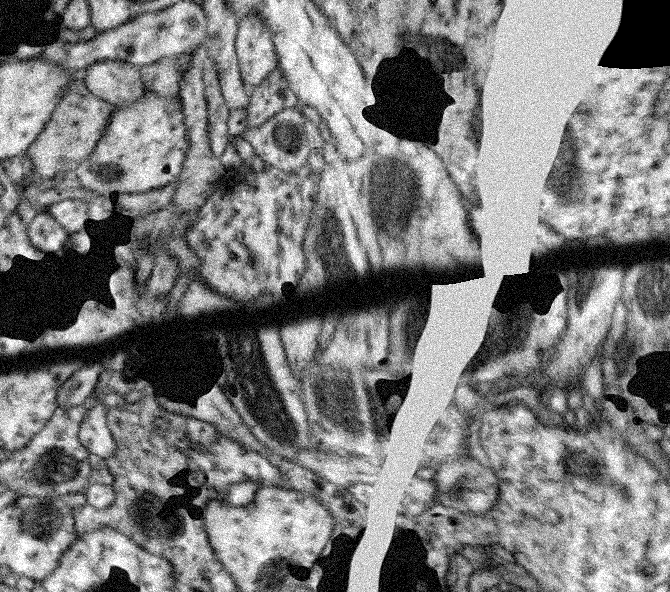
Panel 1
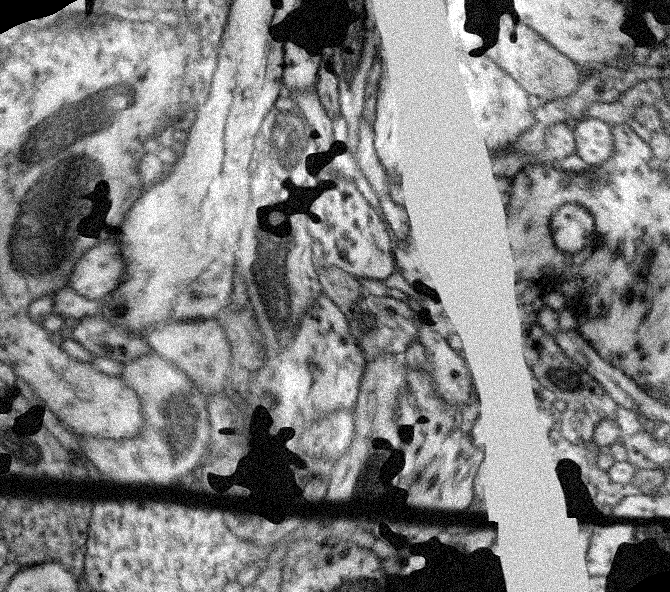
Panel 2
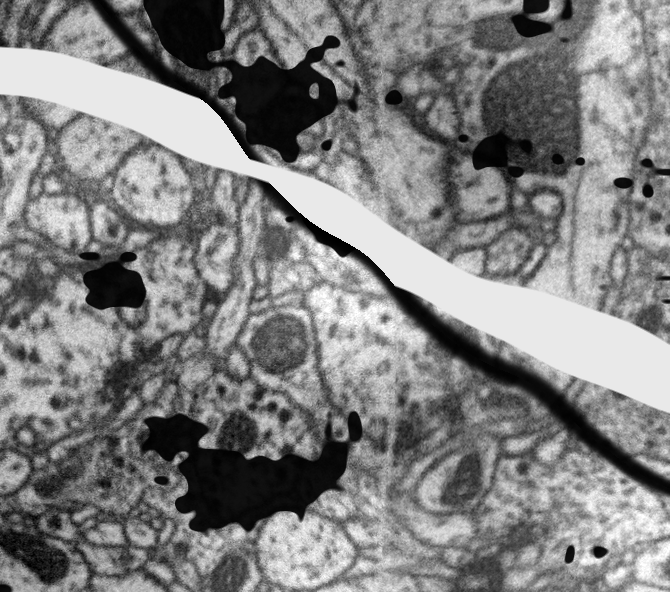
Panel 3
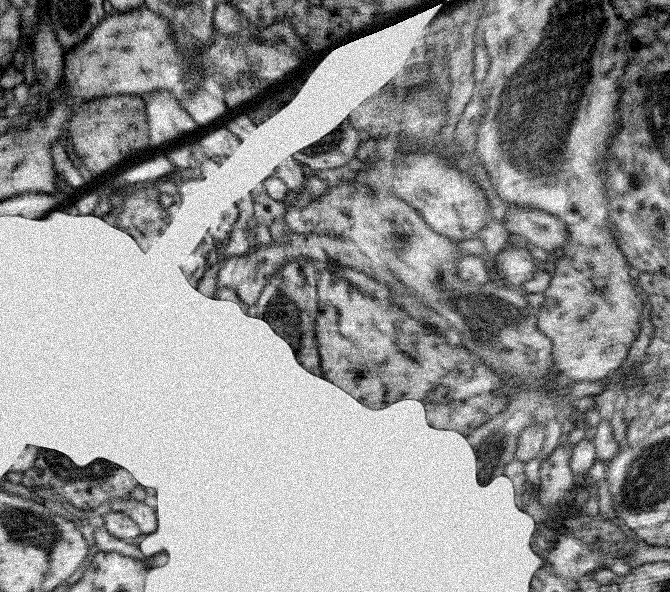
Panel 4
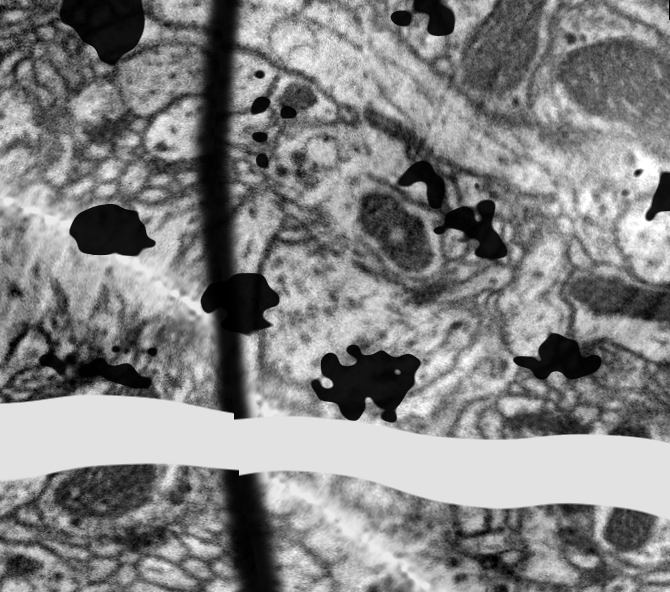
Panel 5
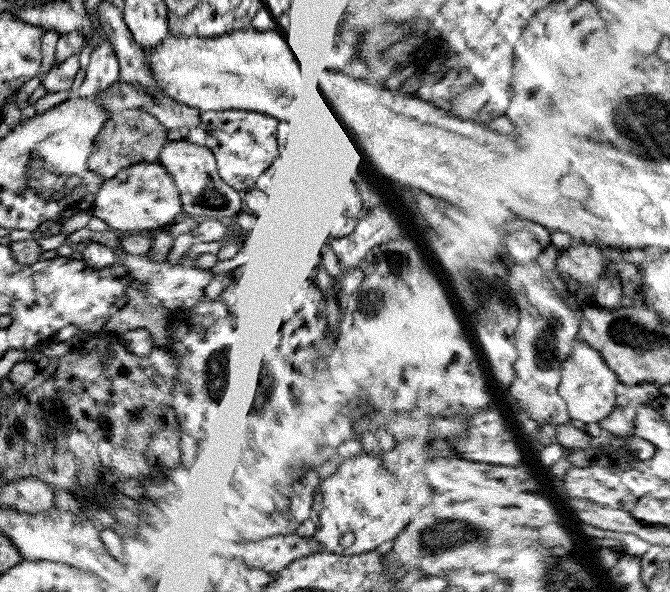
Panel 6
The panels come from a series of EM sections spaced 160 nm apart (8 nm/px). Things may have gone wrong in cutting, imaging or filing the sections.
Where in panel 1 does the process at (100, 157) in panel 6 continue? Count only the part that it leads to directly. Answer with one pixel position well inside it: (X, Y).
(72, 131)

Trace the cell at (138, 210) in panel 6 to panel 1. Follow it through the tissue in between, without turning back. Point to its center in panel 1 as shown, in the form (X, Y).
(138, 154)

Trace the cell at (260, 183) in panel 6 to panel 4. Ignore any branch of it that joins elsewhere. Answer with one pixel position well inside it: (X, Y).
(219, 141)

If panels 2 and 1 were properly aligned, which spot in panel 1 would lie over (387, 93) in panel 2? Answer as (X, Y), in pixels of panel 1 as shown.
(163, 143)

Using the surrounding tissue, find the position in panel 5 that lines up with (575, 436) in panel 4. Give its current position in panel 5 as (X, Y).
(531, 399)

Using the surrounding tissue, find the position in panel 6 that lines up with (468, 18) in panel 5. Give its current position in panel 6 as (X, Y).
(516, 81)

